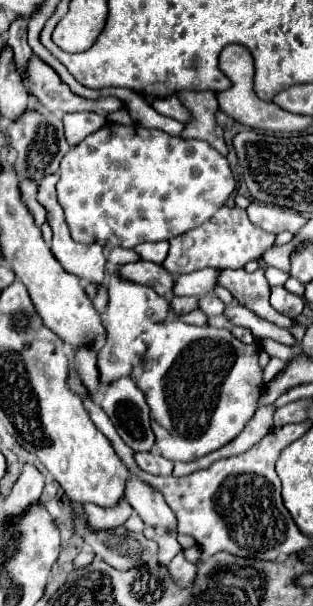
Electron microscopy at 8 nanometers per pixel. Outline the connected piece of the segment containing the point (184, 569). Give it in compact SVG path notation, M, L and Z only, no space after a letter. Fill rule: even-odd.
M179 550L179 554L171 560L169 570L171 570L171 576L175 578L175 582L177 582L181 588L189 586L189 584L193 582L193 578L195 578L195 564L191 564L191 562L185 560L183 550Z

